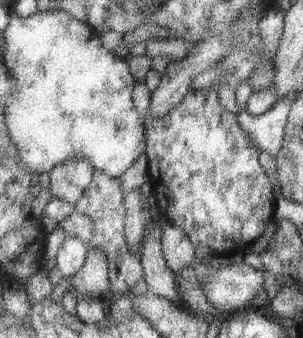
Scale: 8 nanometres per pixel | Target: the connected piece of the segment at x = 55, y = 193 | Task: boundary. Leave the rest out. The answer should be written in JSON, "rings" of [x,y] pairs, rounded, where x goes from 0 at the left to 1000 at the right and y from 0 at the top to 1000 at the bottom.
{"rings":[[[234,470],[168,500],[172,583],[224,601],[257,601],[307,538],[314,500],[287,470]]]}

